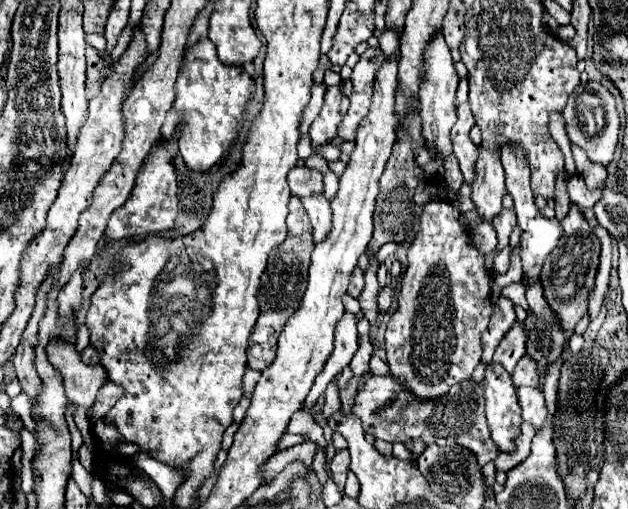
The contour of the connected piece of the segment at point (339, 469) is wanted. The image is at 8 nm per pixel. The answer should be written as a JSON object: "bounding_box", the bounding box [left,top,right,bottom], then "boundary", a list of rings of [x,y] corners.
{"bounding_box":[330,449,350,491],"boundary":[[[346,449],[336,451],[336,455],[334,455],[332,463],[330,463],[330,469],[332,469],[332,473],[334,473],[334,481],[336,481],[336,485],[340,487],[340,491],[344,489],[348,465],[350,465],[350,455],[348,455],[348,451],[346,451]]]}

